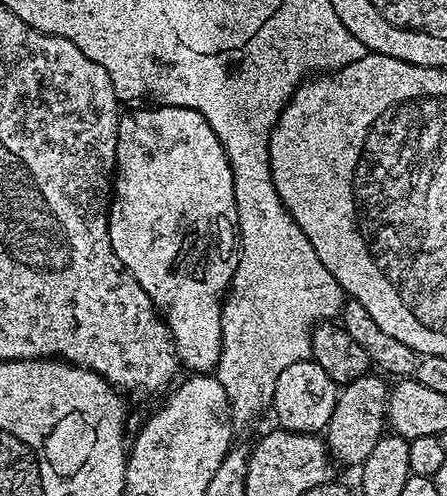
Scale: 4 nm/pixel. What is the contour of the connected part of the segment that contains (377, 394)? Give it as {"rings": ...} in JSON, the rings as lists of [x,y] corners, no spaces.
{"rings":[[[370,373],[346,384],[335,401],[335,413],[325,427],[323,438],[329,454],[338,464],[345,467],[360,468],[371,457],[371,449],[379,445],[382,435],[387,431],[387,404],[389,385],[382,376]]]}

